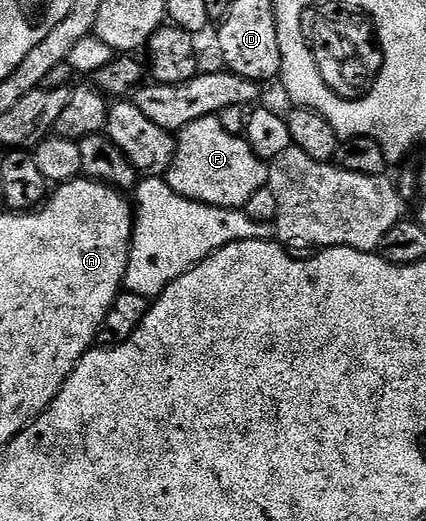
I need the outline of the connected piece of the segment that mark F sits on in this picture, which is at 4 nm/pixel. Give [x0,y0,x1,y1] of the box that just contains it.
[165,115,269,209]

